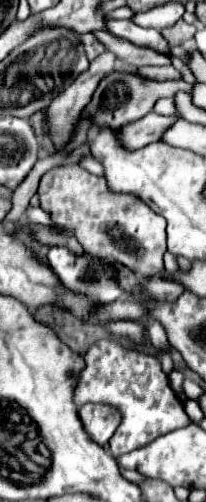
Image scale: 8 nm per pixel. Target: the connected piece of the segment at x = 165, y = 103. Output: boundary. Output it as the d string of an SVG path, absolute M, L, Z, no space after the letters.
M159 98L159 102L155 104L153 110L157 114L163 114L163 116L179 116L179 110L177 110L173 98Z

